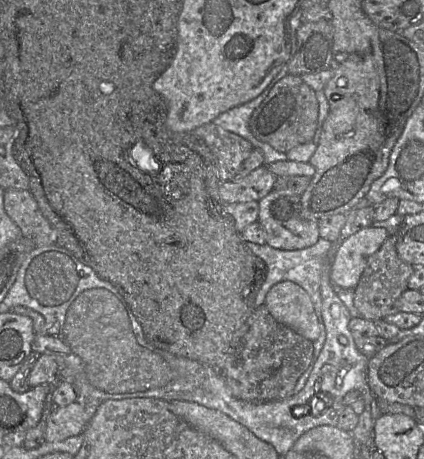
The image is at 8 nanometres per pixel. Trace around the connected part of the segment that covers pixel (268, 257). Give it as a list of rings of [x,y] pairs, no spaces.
[[[319,238],[318,241],[309,247],[299,249],[299,250],[280,250],[269,246],[268,244],[255,244],[252,242],[247,242],[247,247],[251,250],[251,252],[261,258],[266,265],[266,274],[264,281],[259,288],[256,298],[255,298],[255,305],[259,307],[264,305],[265,297],[268,291],[278,282],[281,281],[292,281],[301,286],[310,296],[316,317],[318,319],[318,326],[320,328],[320,334],[318,338],[313,342],[313,357],[309,363],[309,370],[312,370],[313,364],[319,353],[323,347],[326,338],[325,326],[322,320],[321,315],[321,291],[320,291],[320,281],[321,281],[321,274],[323,267],[325,265],[325,261],[328,261],[328,251],[332,247],[332,242],[324,239]]]

